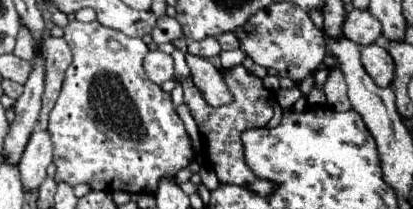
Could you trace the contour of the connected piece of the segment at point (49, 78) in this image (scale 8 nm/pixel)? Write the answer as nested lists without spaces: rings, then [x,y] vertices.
[[[46,35],[44,37],[44,45],[42,45],[44,57],[46,57],[46,91],[44,91],[44,99],[42,99],[42,111],[40,111],[40,127],[46,129],[48,127],[48,115],[58,99],[60,87],[62,87],[62,79],[66,69],[72,63],[72,53],[68,43],[60,37],[52,37]]]

